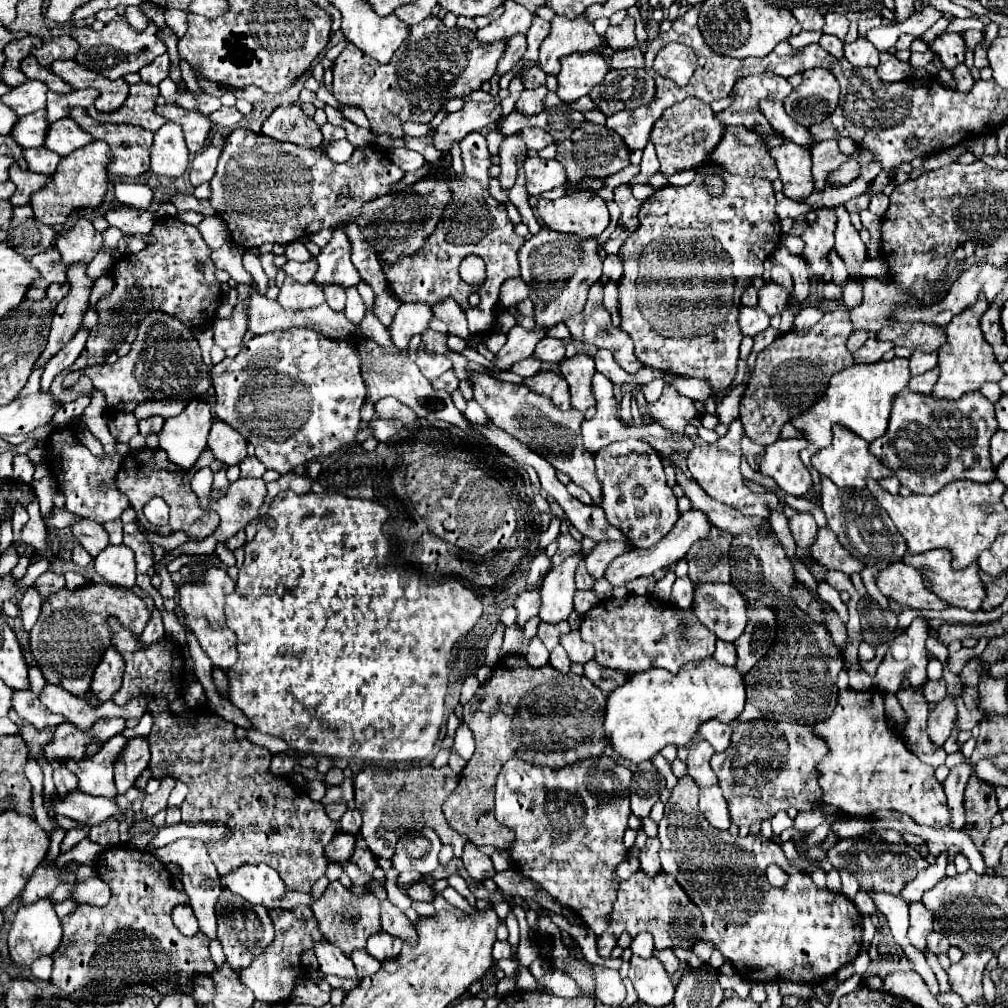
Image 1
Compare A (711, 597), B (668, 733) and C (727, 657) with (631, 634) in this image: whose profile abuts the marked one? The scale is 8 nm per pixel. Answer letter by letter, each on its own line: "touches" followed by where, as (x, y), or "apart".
A: touches (703, 625)
B: touches (669, 670)
C: touches (715, 647)

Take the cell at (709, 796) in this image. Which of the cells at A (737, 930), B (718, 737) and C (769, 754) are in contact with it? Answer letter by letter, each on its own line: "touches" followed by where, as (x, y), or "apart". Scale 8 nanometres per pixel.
A: touches (704, 815)
B: apart
C: touches (725, 801)

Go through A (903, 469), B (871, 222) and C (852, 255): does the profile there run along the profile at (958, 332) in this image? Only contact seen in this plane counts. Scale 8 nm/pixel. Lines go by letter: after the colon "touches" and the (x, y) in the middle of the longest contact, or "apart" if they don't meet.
A: touches (951, 398)
B: apart
C: apart

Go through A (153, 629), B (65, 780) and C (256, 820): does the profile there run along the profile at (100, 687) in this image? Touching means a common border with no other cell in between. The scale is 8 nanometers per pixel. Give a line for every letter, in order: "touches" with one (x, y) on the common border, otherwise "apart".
A: apart
B: apart
C: touches (123, 670)

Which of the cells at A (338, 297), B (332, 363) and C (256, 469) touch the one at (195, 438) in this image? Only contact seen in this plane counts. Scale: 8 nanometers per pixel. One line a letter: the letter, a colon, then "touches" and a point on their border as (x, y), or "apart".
A: apart
B: touches (212, 411)
C: apart

